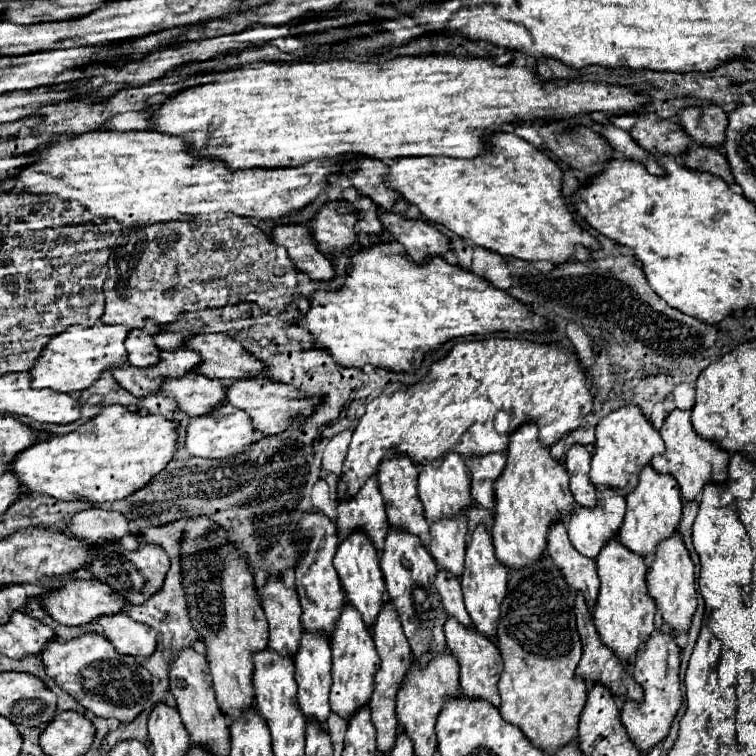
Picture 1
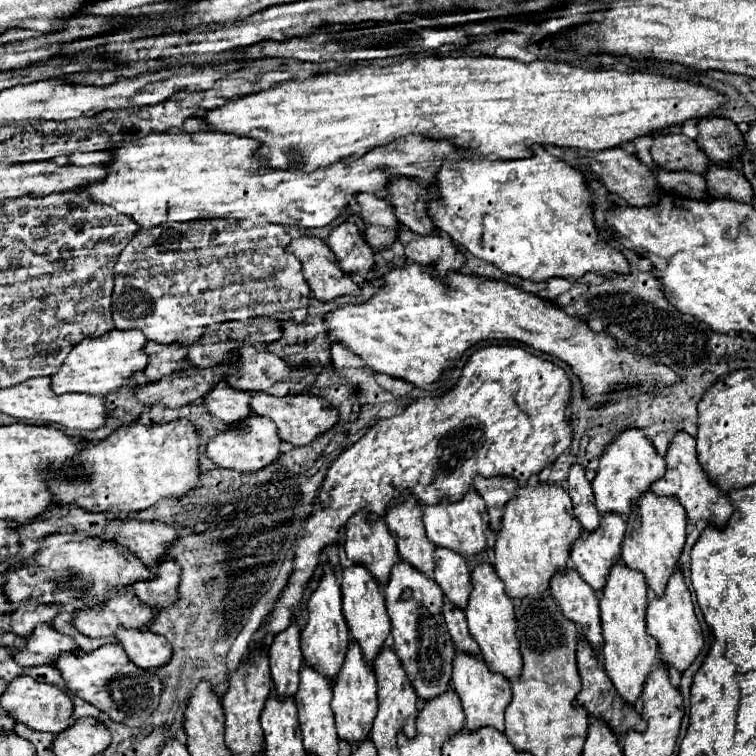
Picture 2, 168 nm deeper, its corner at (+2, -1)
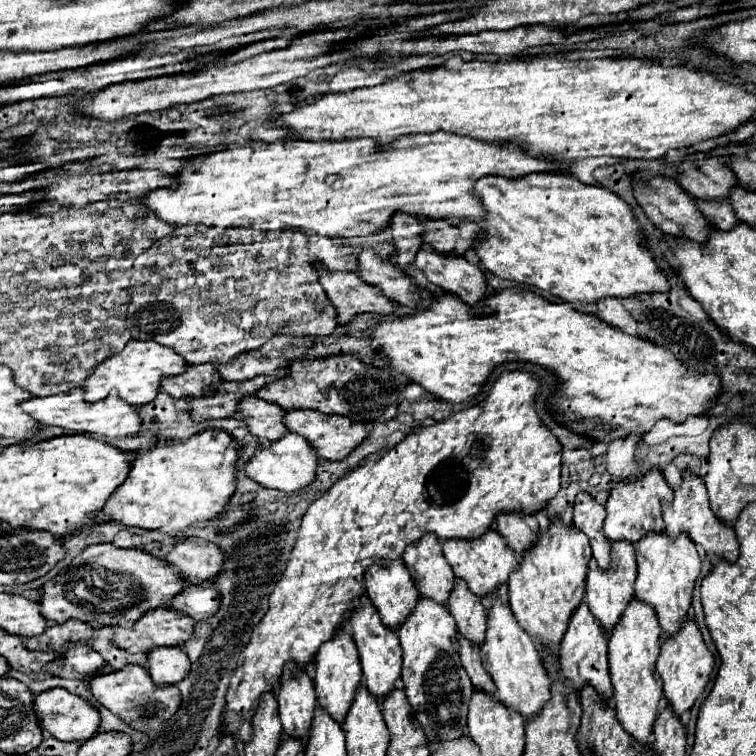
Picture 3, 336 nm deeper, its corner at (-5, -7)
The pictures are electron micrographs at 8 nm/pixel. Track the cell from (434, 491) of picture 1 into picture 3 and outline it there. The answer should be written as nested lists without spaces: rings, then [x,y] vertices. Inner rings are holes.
[[[495,529],[485,531],[485,535],[481,535],[479,539],[469,539],[469,541],[467,539],[445,539],[441,545],[443,545],[445,559],[453,567],[453,573],[457,577],[465,579],[469,589],[479,597],[487,595],[495,587],[507,583],[509,573],[517,567],[517,557],[507,547],[507,541],[503,539],[503,535],[499,535]]]

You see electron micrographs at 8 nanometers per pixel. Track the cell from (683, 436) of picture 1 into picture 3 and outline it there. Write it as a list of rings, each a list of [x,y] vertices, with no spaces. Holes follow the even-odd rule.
[[[691,471],[683,473],[681,485],[675,489],[675,499],[671,503],[663,505],[663,519],[665,519],[665,531],[669,537],[677,537],[679,533],[687,533],[697,545],[701,545],[709,555],[725,557],[727,561],[737,561],[739,557],[739,541],[731,525],[723,523],[709,505],[707,489],[701,475],[695,475]]]

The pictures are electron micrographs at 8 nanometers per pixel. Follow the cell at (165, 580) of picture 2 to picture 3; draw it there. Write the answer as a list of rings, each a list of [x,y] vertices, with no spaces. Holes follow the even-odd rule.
[[[199,583],[185,587],[169,601],[169,607],[183,615],[191,615],[195,621],[201,621],[211,617],[219,609],[219,599],[221,593],[213,583]]]

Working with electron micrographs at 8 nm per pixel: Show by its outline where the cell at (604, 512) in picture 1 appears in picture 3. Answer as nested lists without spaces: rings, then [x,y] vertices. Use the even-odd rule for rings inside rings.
[[[619,541],[619,543],[613,543],[611,545],[611,567],[607,571],[601,571],[599,567],[591,567],[589,569],[583,601],[589,605],[591,613],[605,627],[605,631],[611,631],[615,627],[615,623],[619,621],[623,609],[627,607],[629,599],[633,597],[635,573],[637,573],[635,551],[633,551],[633,545],[627,543],[627,541]]]

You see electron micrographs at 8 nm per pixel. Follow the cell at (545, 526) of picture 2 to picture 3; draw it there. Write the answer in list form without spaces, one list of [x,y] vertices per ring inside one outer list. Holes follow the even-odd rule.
[[[553,515],[547,529],[539,531],[539,539],[521,555],[519,567],[509,575],[509,605],[517,623],[555,653],[567,631],[569,615],[583,599],[589,559],[587,535],[575,525],[565,525],[559,515]]]

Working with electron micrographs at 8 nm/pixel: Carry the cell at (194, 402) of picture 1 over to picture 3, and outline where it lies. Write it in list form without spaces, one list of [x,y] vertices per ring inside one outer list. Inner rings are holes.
[[[247,395],[239,401],[239,413],[243,415],[247,429],[261,441],[277,441],[287,433],[281,423],[283,409],[275,403]]]

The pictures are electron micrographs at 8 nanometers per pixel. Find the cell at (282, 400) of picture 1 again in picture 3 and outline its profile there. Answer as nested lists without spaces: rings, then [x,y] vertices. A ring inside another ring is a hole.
[[[285,411],[283,423],[289,431],[305,437],[315,453],[323,459],[345,459],[367,437],[367,429],[363,423],[355,423],[343,415],[327,415],[319,411]]]

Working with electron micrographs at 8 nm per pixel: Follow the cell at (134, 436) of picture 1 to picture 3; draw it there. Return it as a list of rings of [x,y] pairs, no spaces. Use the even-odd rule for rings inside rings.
[[[207,429],[195,433],[183,443],[157,443],[137,453],[137,457],[131,461],[131,471],[125,483],[111,493],[103,513],[99,515],[107,515],[123,525],[159,529],[167,535],[177,535],[179,531],[199,521],[213,519],[223,511],[225,503],[235,491],[235,461],[237,461],[237,443],[229,433],[221,429]]]

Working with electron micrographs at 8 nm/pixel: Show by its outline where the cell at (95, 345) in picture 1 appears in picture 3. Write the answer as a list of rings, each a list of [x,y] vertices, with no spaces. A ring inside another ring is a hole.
[[[135,341],[127,343],[127,347],[119,355],[111,355],[111,359],[99,363],[95,371],[83,381],[83,393],[87,401],[101,401],[111,393],[117,393],[123,401],[131,405],[145,405],[155,399],[159,393],[159,383],[167,375],[177,375],[185,369],[185,359],[177,355],[173,349],[163,347],[155,341]]]

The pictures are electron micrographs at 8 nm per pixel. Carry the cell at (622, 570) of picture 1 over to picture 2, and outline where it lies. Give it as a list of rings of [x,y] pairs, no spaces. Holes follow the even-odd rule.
[[[614,565],[608,577],[608,583],[600,597],[600,617],[602,617],[602,635],[604,635],[604,671],[616,687],[616,693],[630,707],[642,695],[644,683],[652,667],[656,665],[658,645],[656,639],[646,633],[646,607],[648,607],[648,585],[642,573],[628,569],[626,565]]]

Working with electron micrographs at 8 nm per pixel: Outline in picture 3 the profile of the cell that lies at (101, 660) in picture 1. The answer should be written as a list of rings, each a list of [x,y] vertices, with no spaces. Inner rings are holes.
[[[125,665],[119,671],[95,675],[89,681],[89,689],[99,705],[103,705],[111,713],[119,715],[135,731],[151,731],[151,729],[159,727],[163,721],[167,721],[179,709],[179,703],[181,703],[179,689],[175,685],[153,683],[149,673],[141,665]]]

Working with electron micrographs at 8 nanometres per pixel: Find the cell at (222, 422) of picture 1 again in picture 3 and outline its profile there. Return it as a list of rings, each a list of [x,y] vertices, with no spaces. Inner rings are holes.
[[[297,433],[283,435],[283,439],[277,439],[275,443],[263,443],[255,449],[253,457],[245,463],[245,475],[253,481],[257,481],[263,487],[269,489],[281,489],[281,491],[299,491],[301,487],[309,485],[315,477],[317,467],[317,455],[313,447]]]

